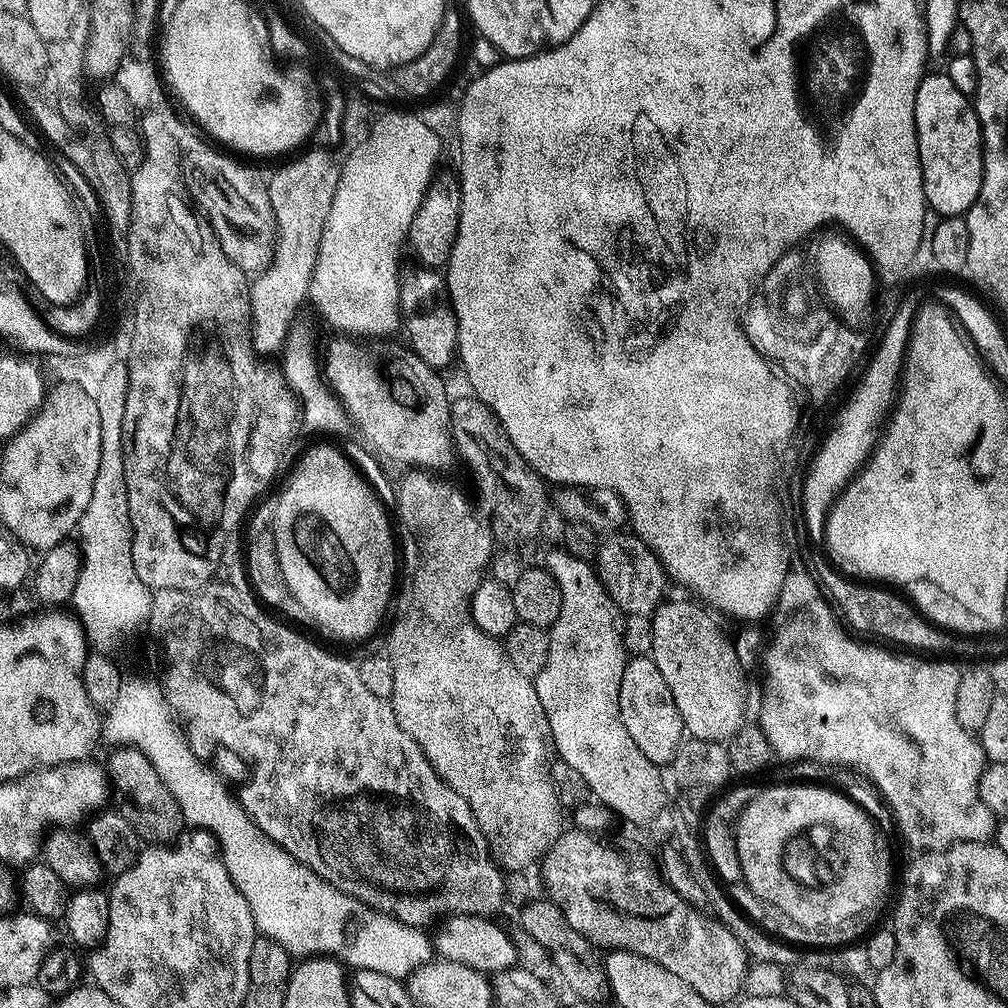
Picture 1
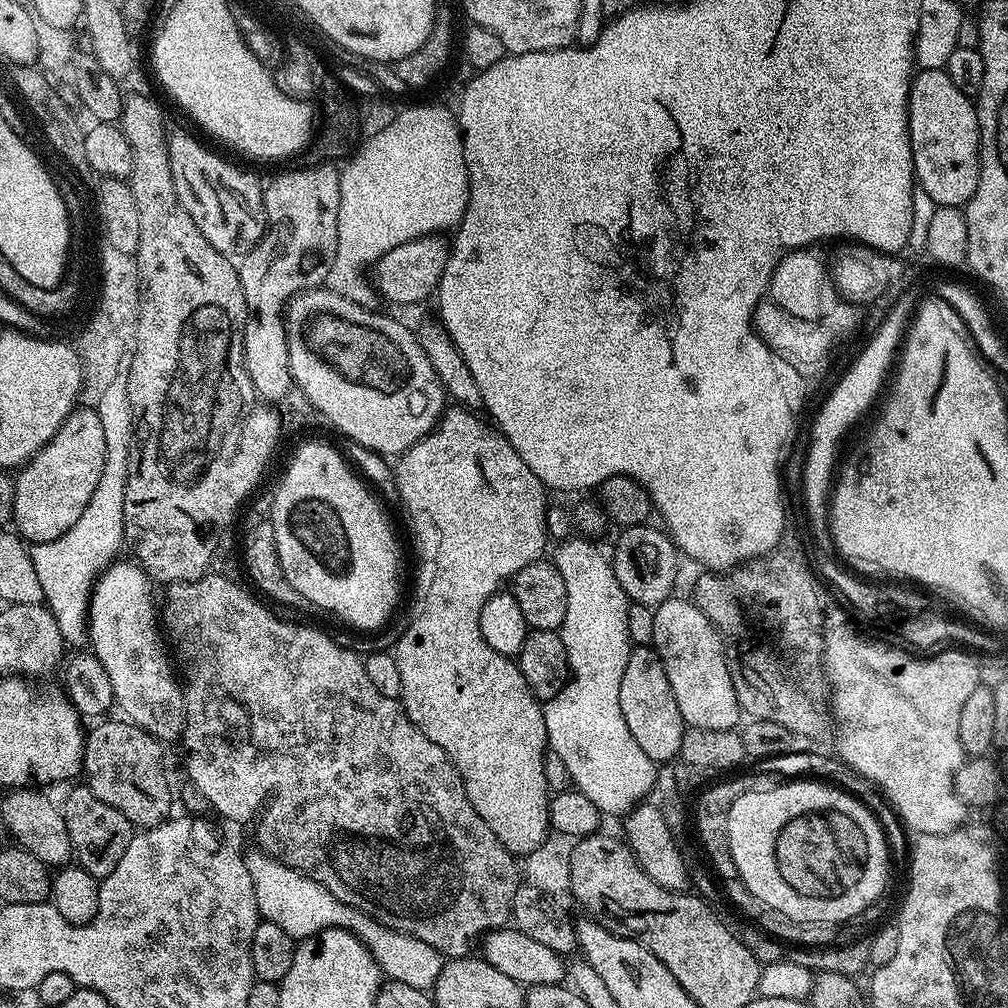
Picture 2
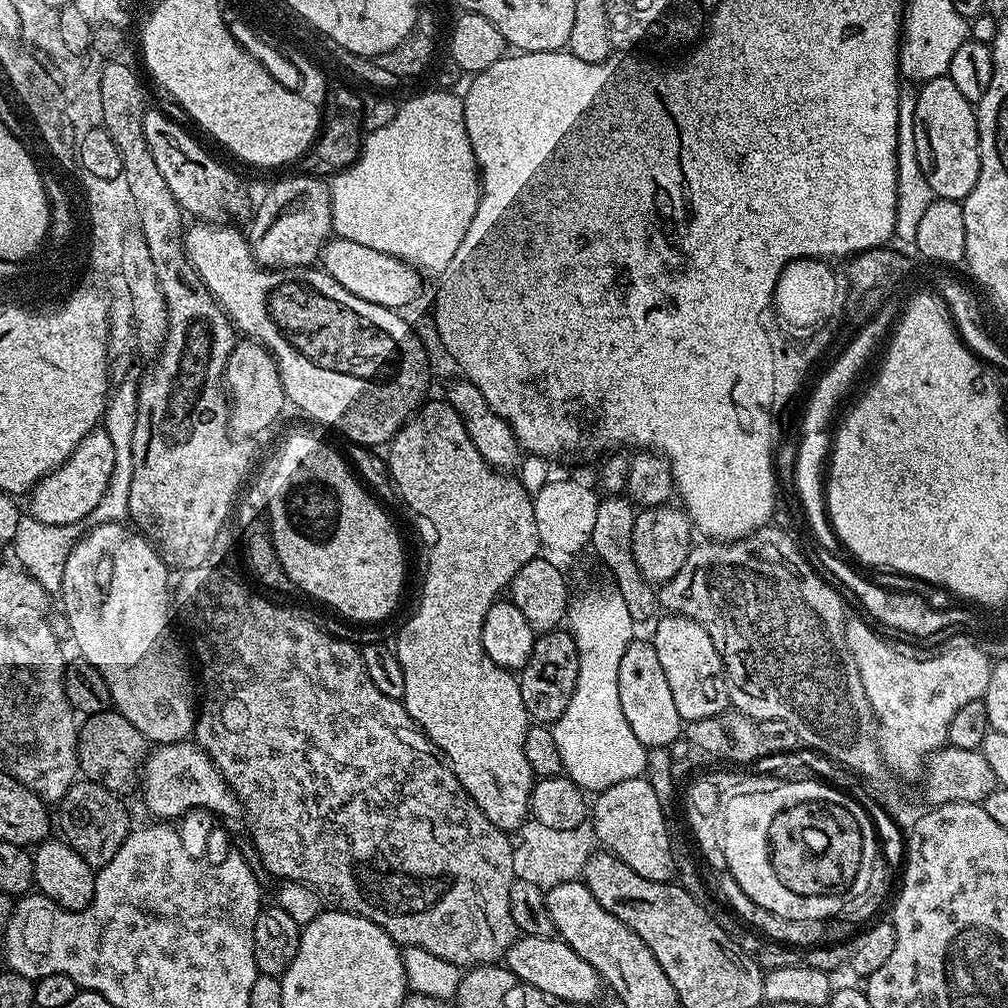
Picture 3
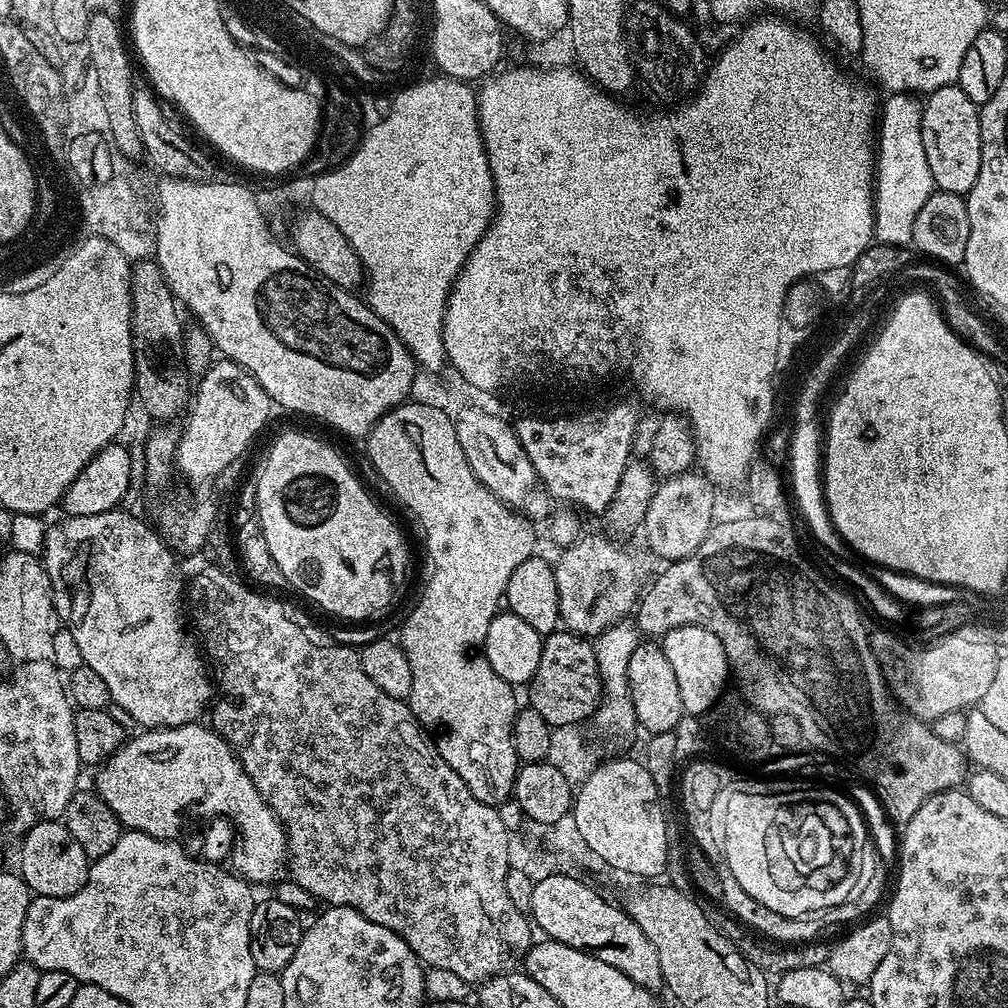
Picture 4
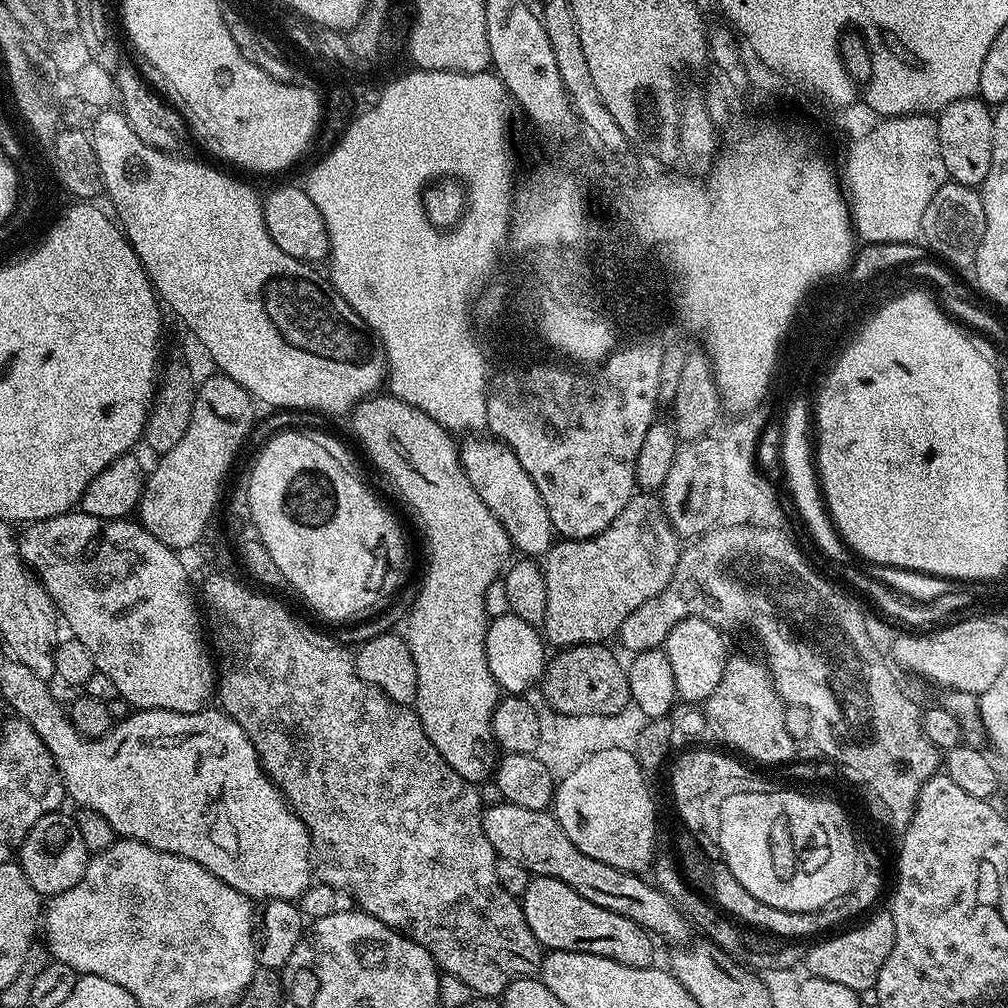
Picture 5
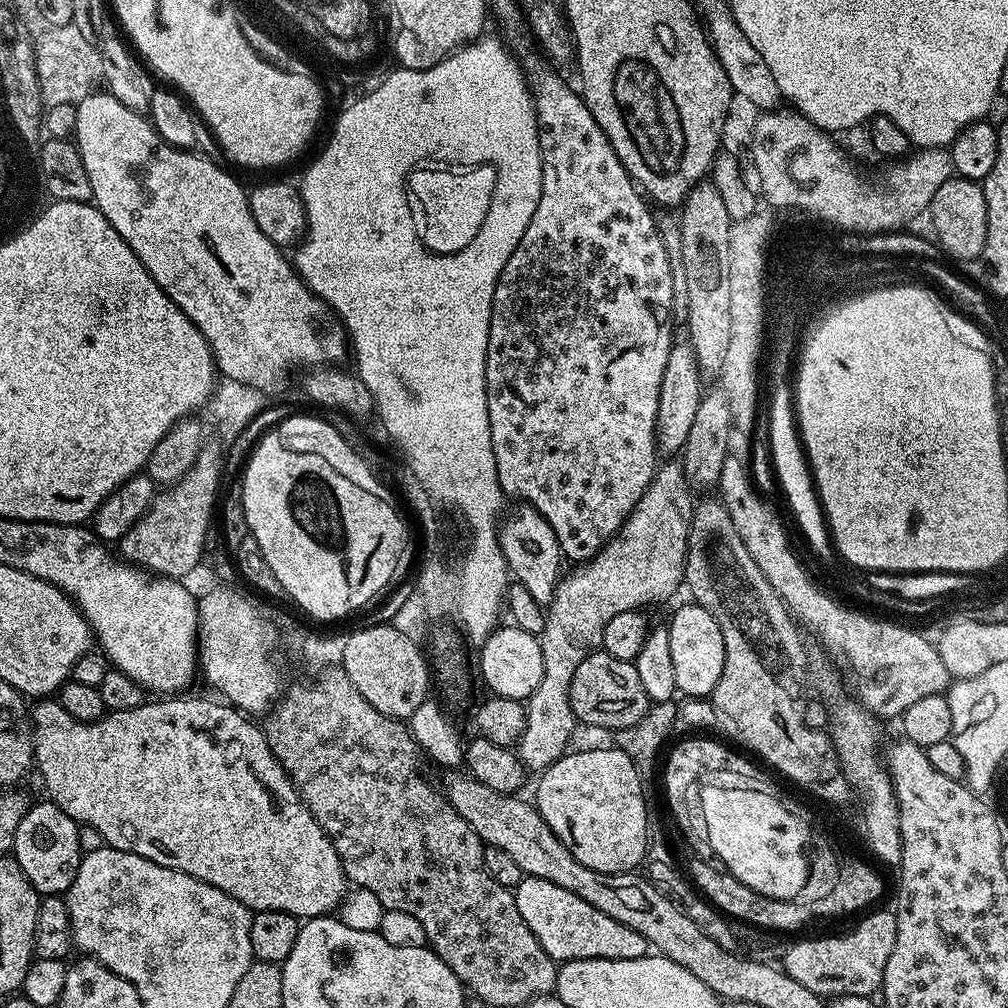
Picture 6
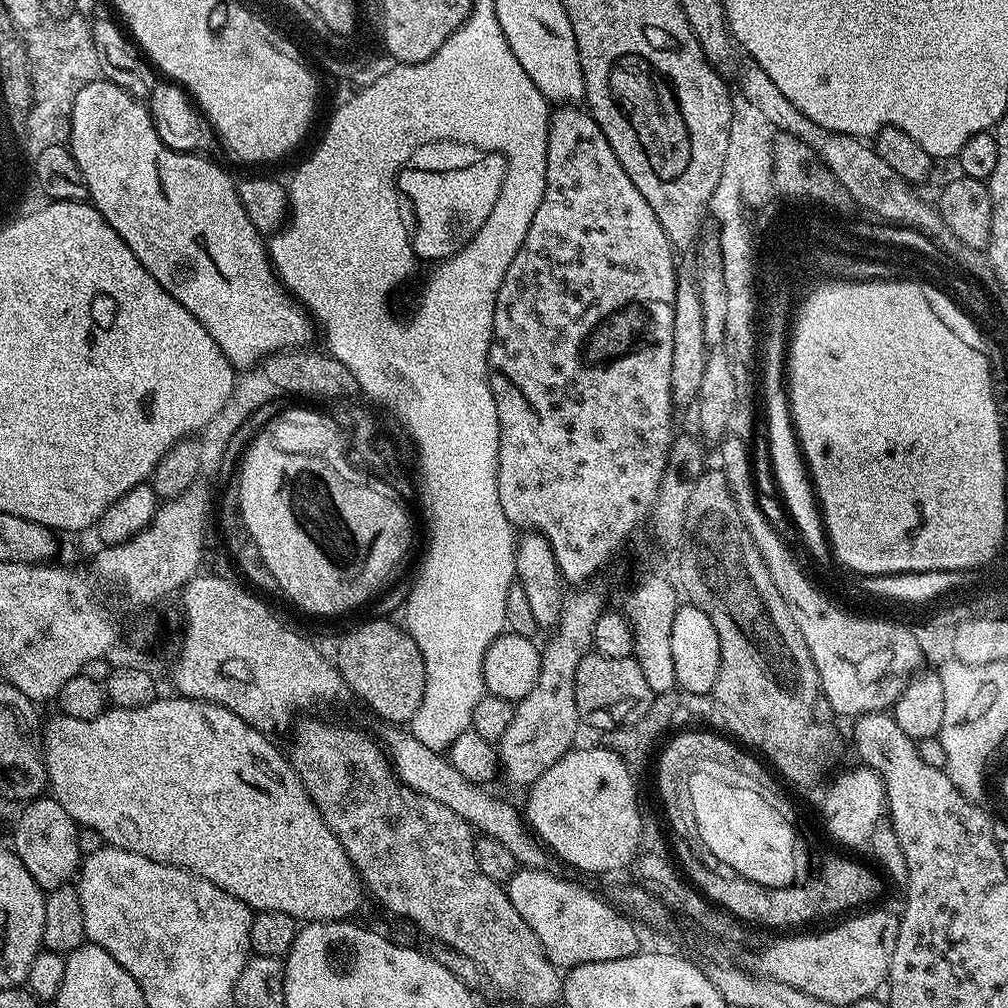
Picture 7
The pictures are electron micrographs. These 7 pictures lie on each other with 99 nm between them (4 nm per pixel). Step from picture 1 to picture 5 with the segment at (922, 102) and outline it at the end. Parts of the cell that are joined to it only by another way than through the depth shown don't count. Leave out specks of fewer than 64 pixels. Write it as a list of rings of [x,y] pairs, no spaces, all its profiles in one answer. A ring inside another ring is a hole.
[[[979,98],[959,100],[940,109],[936,116],[938,146],[942,150],[942,162],[946,164],[951,183],[965,184],[971,188],[984,183],[990,170],[990,154],[994,142],[992,117],[989,105]]]

